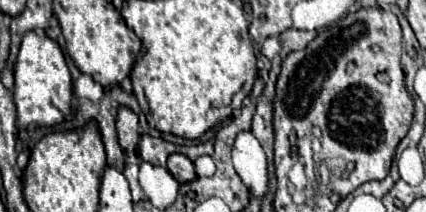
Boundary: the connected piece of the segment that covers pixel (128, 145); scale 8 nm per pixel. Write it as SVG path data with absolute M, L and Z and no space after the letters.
M120 108L116 130L118 130L118 138L120 138L122 150L124 152L134 152L138 148L138 138L140 138L138 116L132 110L128 110L128 108Z

